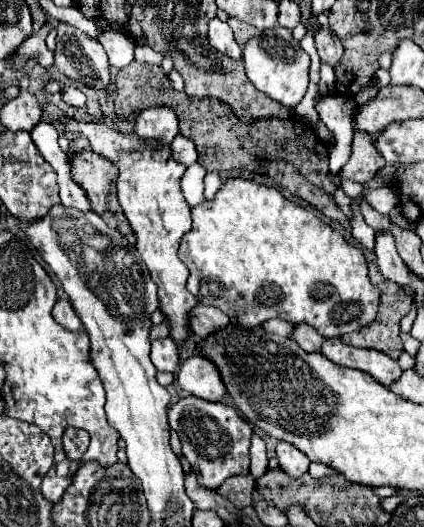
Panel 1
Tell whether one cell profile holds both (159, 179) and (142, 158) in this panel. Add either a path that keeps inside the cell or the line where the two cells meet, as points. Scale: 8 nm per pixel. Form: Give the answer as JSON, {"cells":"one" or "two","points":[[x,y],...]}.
{"cells":"one","points":[[151,167]]}

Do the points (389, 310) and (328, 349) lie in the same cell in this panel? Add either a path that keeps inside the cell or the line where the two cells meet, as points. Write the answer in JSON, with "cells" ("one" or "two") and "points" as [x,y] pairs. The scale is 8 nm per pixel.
{"cells":"two","points":[[340,338],[340,341],[346,342],[348,345],[356,346],[357,348],[375,349],[388,354],[391,358],[397,359]]}

